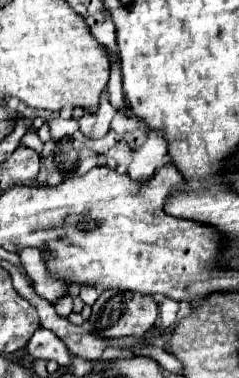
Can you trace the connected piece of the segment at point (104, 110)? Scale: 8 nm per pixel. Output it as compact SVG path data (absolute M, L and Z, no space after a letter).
M103 92L101 96L101 104L97 108L97 112L87 112L83 108L77 108L75 110L75 118L81 126L81 134L85 138L103 138L107 132L109 132L109 124L113 120L113 116L117 114L117 108L113 108L109 104L109 94Z

